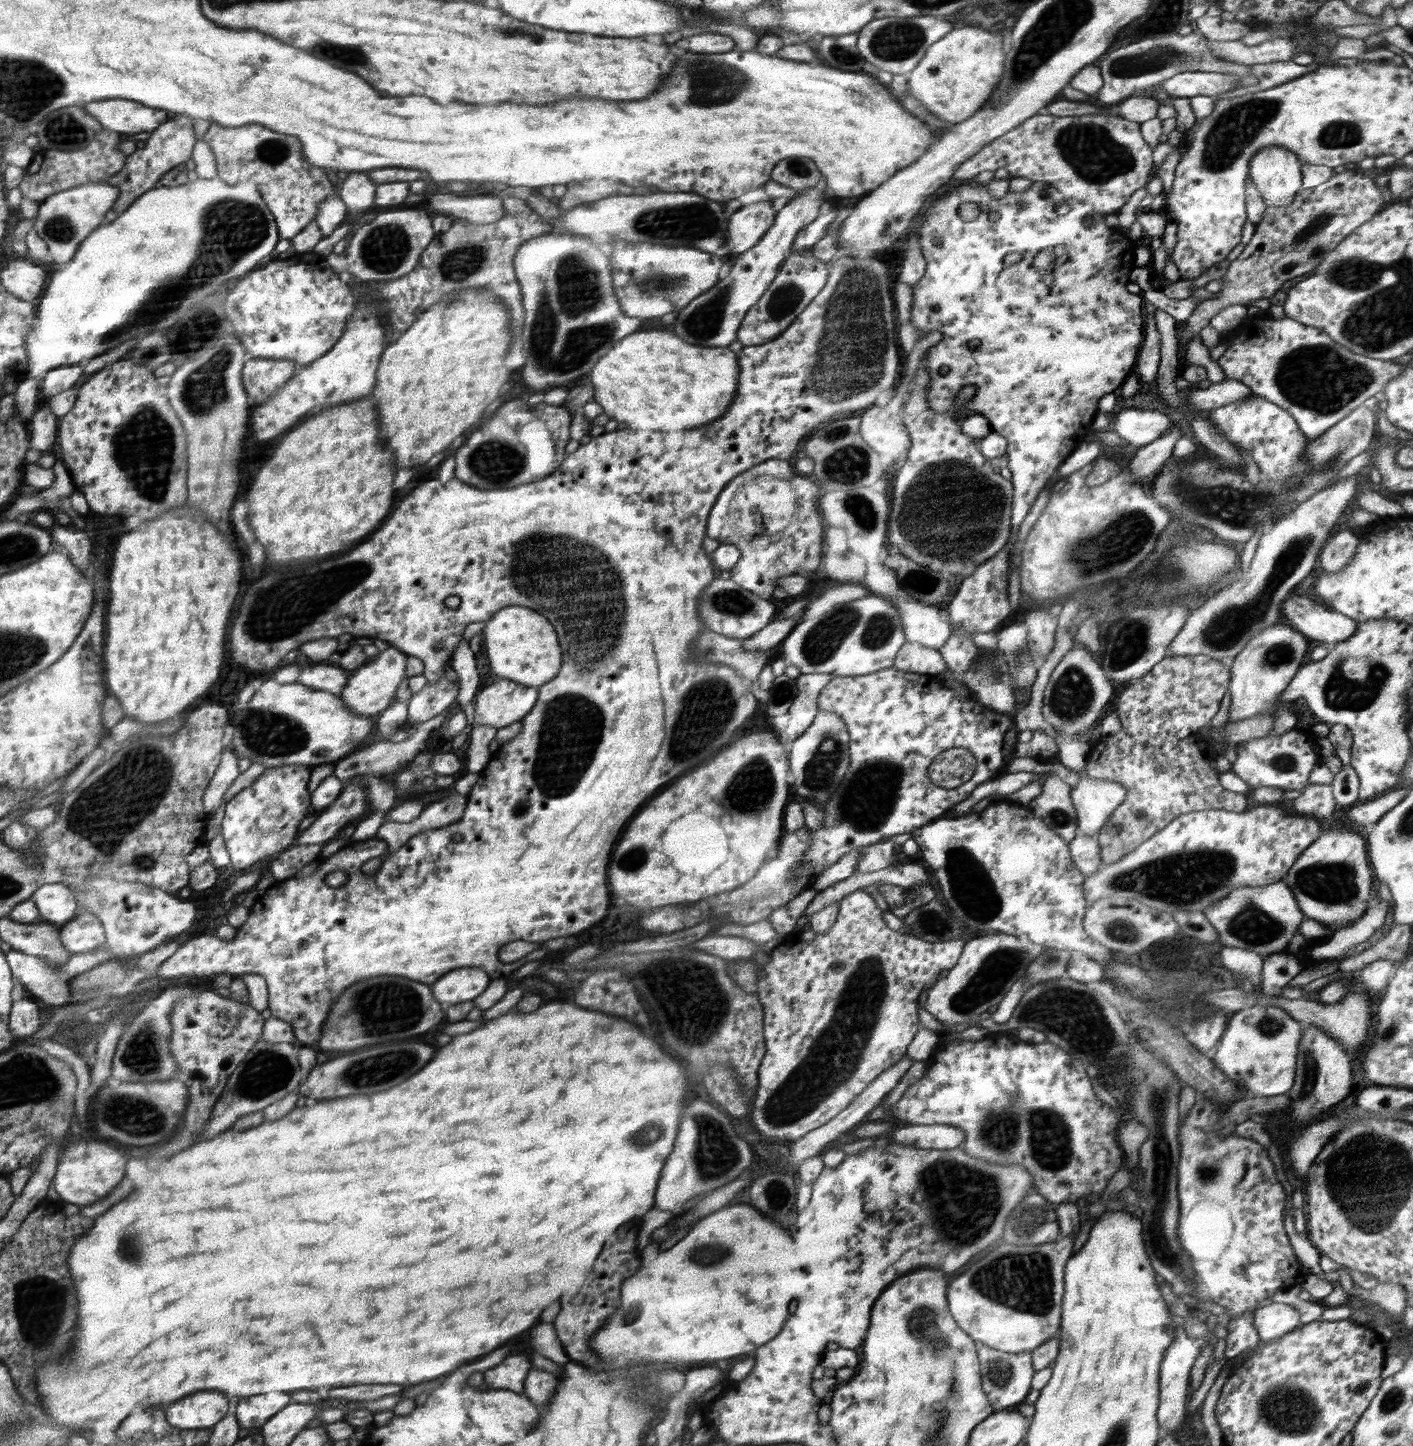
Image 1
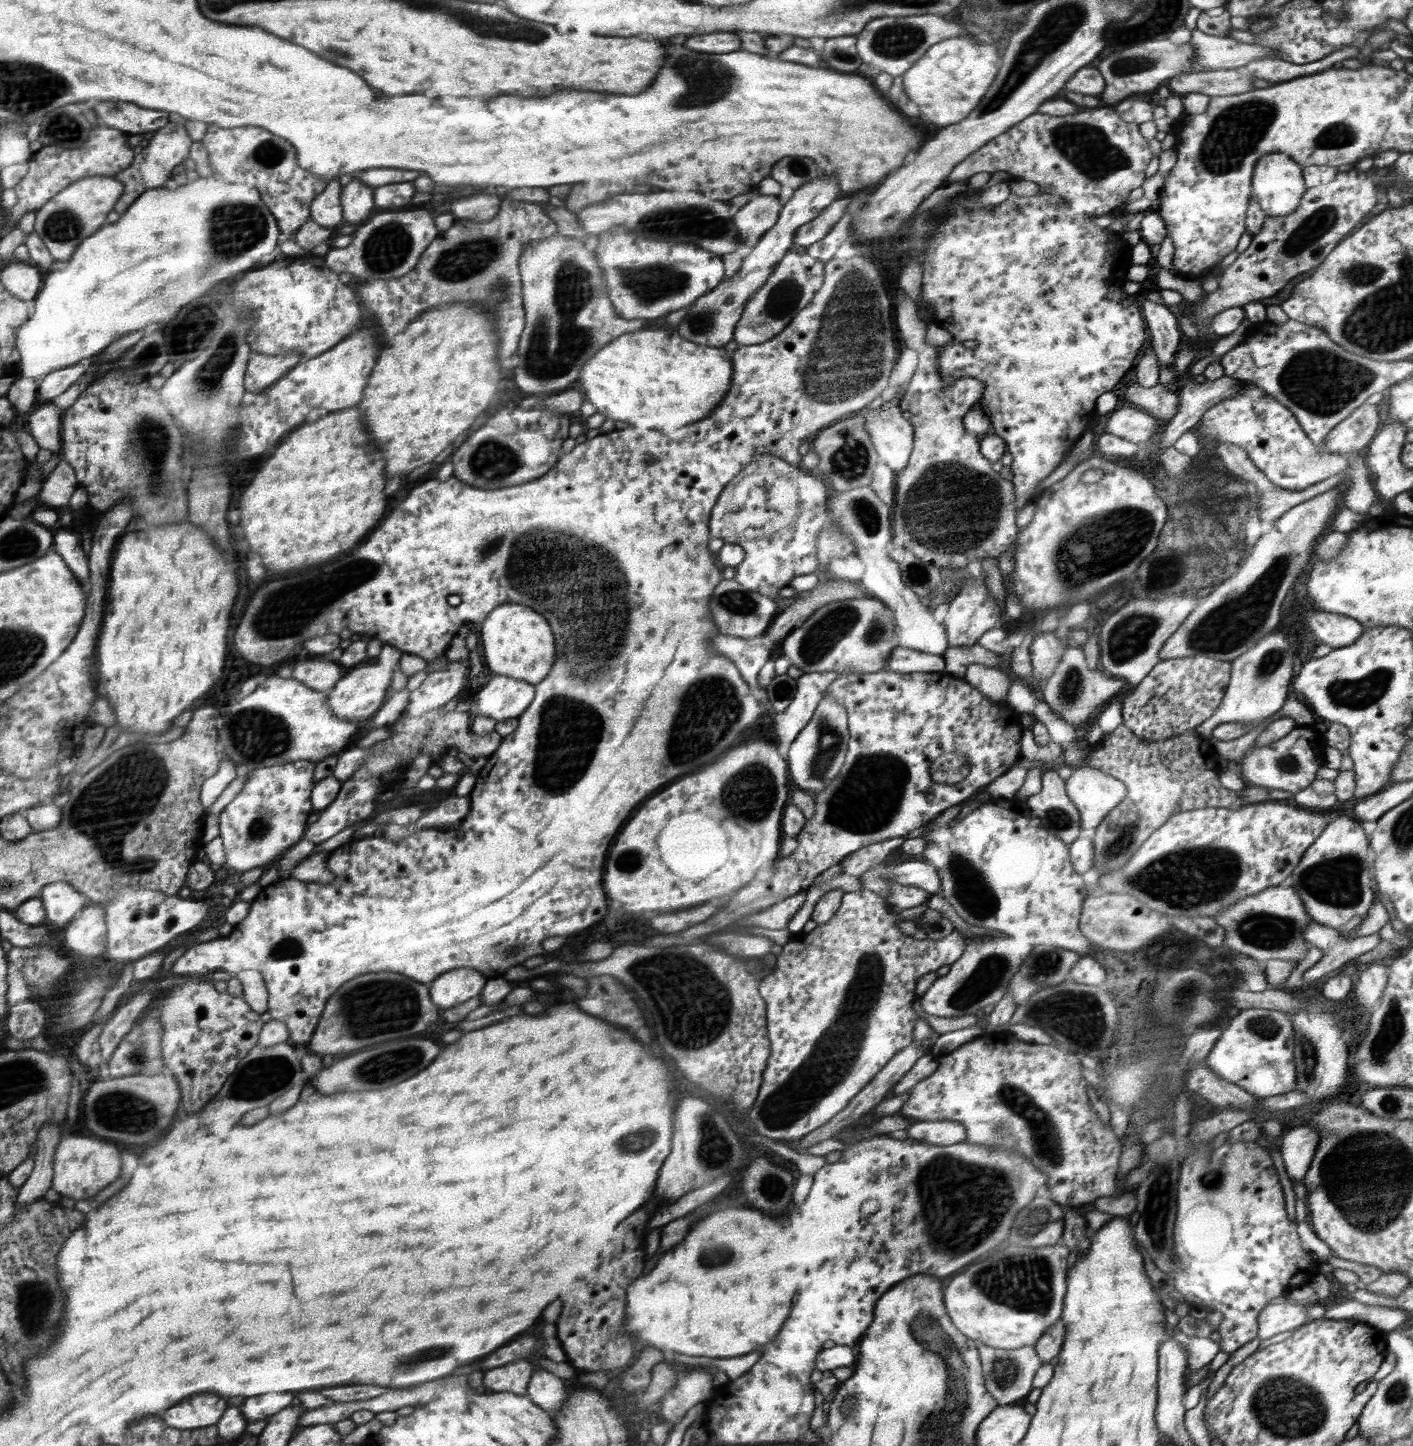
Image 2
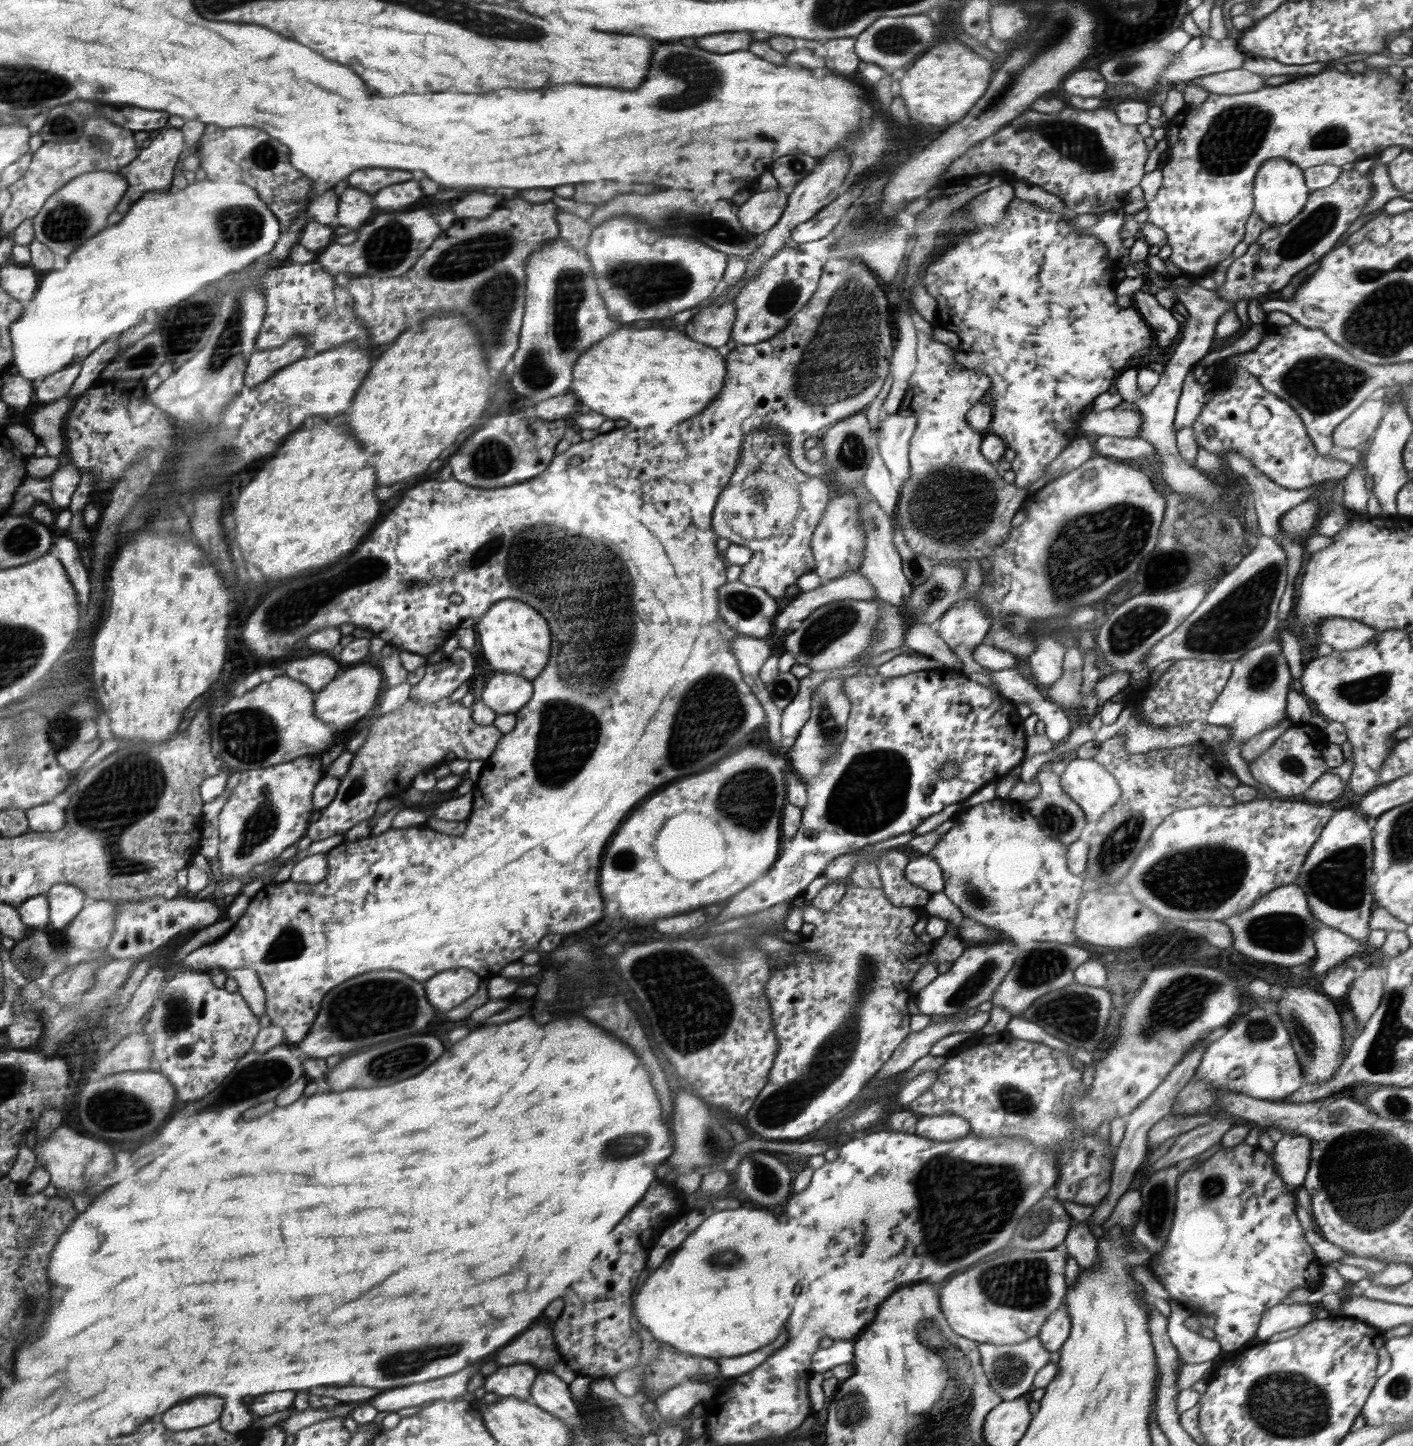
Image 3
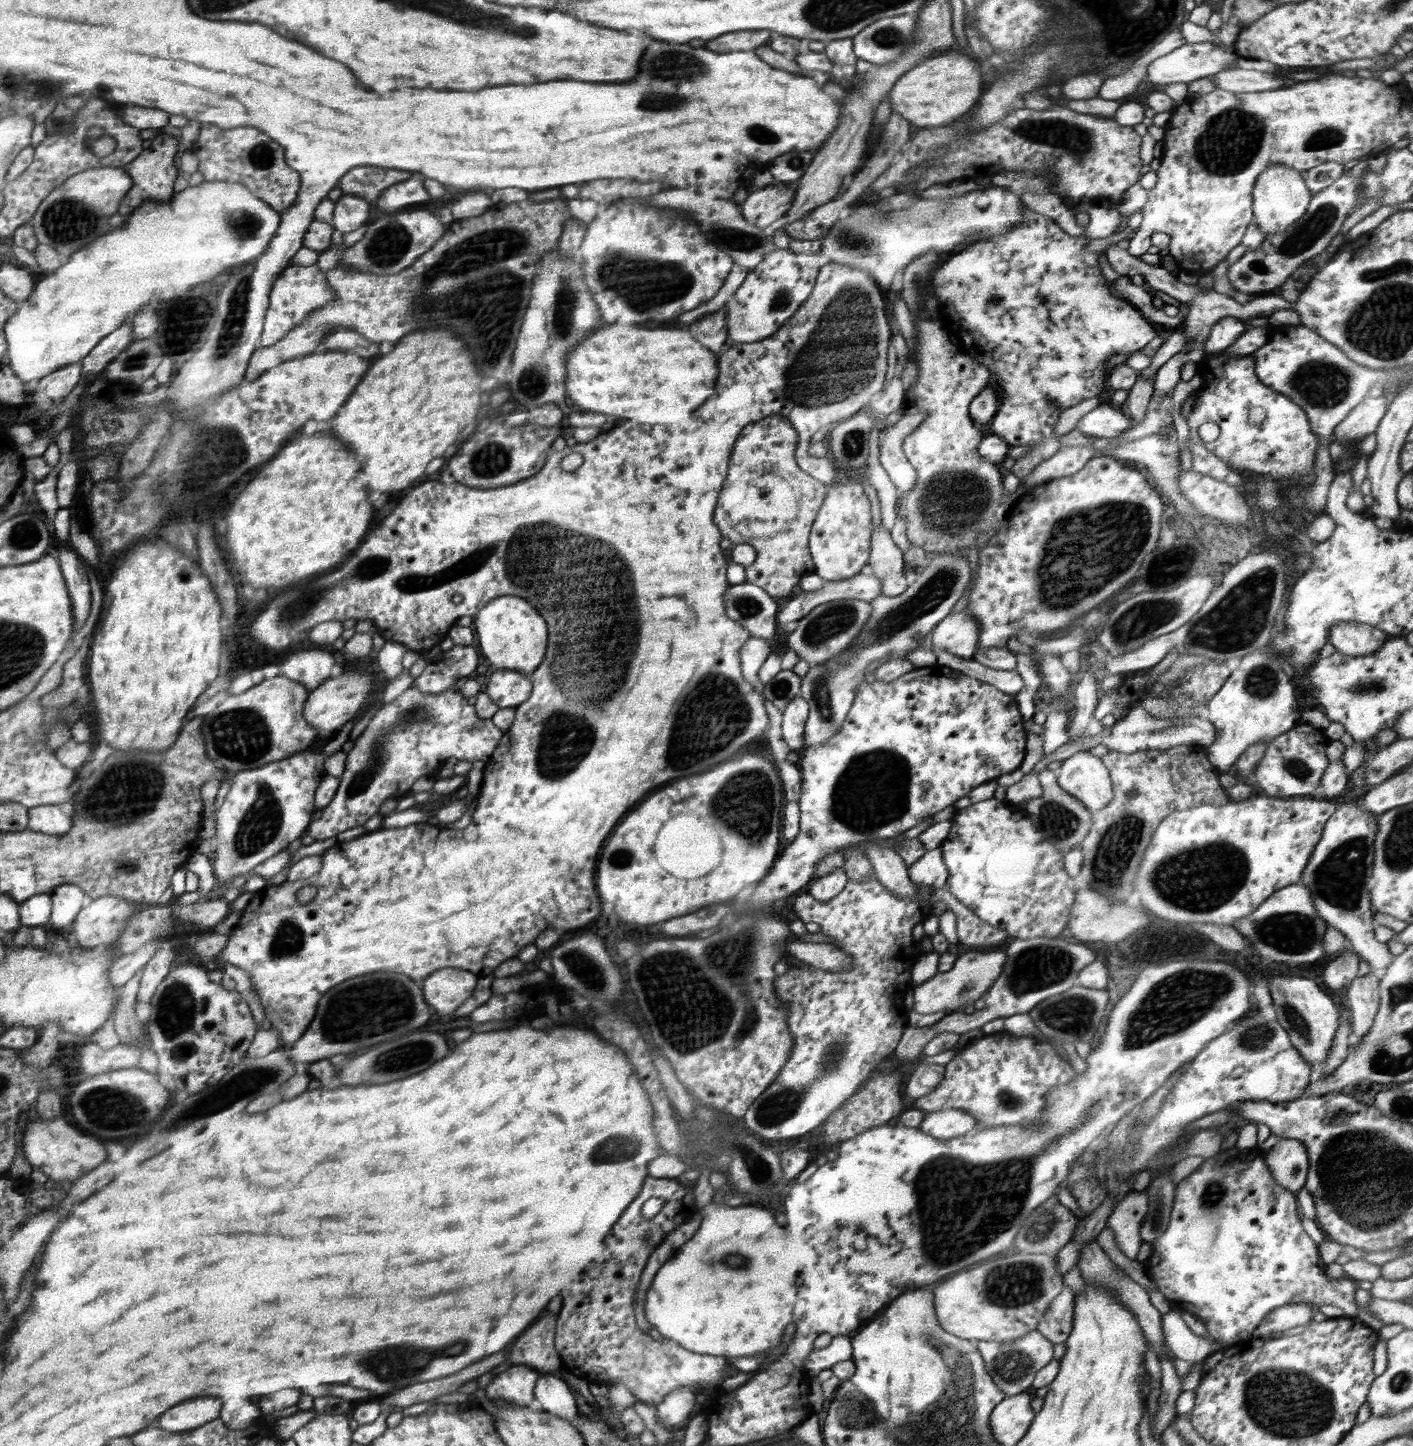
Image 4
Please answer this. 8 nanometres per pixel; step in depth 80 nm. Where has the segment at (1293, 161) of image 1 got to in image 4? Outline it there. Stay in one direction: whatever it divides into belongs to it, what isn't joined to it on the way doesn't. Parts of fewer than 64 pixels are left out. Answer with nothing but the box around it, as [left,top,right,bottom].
[1253,166,1312,235]

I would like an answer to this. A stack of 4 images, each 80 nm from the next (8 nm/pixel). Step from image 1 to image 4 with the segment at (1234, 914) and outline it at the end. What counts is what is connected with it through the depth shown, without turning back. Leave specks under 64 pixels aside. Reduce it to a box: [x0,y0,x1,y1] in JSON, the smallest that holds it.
[1233,883,1330,963]

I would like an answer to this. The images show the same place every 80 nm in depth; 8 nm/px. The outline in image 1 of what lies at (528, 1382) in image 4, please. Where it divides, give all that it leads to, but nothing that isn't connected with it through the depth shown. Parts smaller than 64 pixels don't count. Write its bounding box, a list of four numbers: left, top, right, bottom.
[483,1355,530,1393]

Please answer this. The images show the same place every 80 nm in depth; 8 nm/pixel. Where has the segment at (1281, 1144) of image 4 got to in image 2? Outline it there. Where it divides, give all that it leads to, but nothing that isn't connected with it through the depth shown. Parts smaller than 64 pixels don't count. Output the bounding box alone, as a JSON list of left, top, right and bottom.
[1281,1127,1320,1181]

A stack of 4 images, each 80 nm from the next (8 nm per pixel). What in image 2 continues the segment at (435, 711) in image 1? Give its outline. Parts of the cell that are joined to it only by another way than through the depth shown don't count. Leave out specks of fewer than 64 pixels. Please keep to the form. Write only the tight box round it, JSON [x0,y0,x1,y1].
[407,661,469,714]

